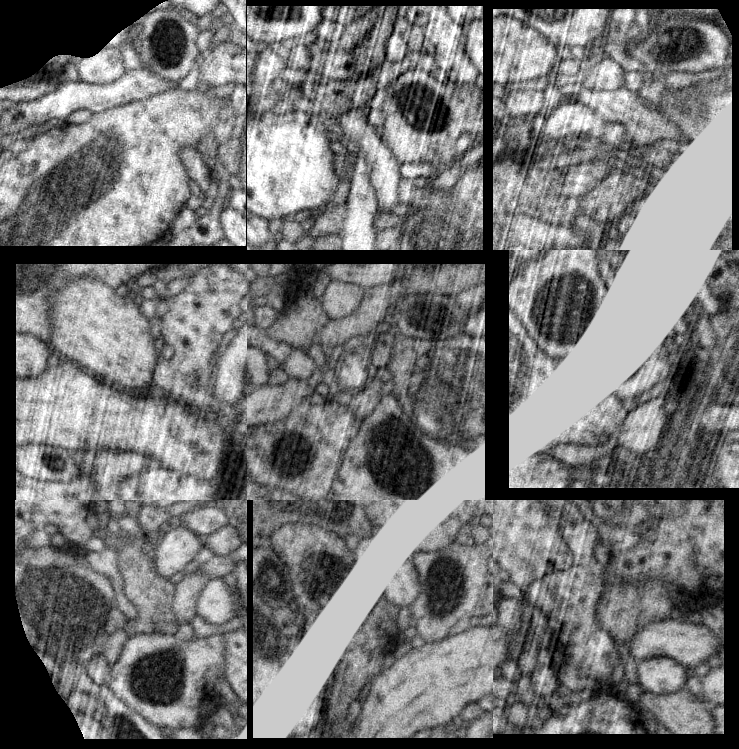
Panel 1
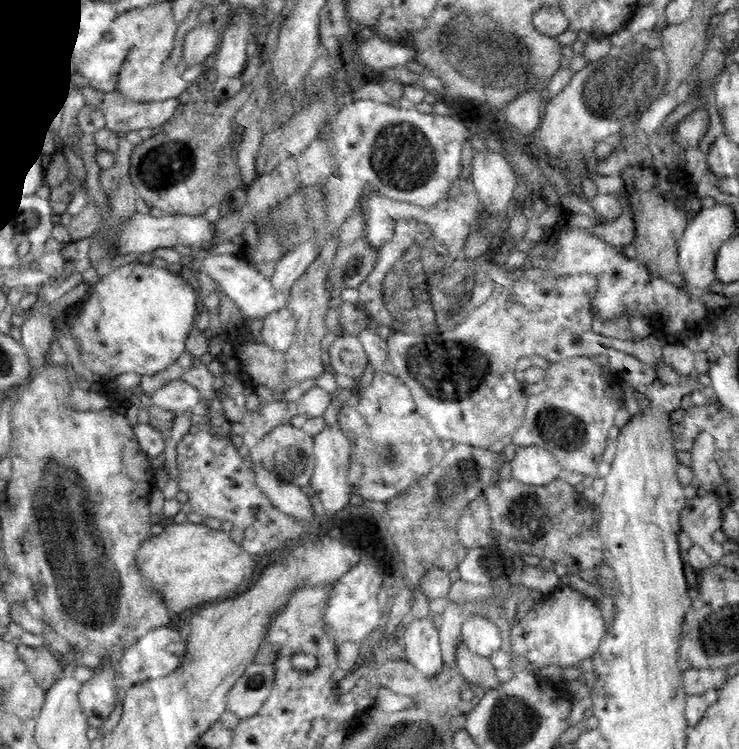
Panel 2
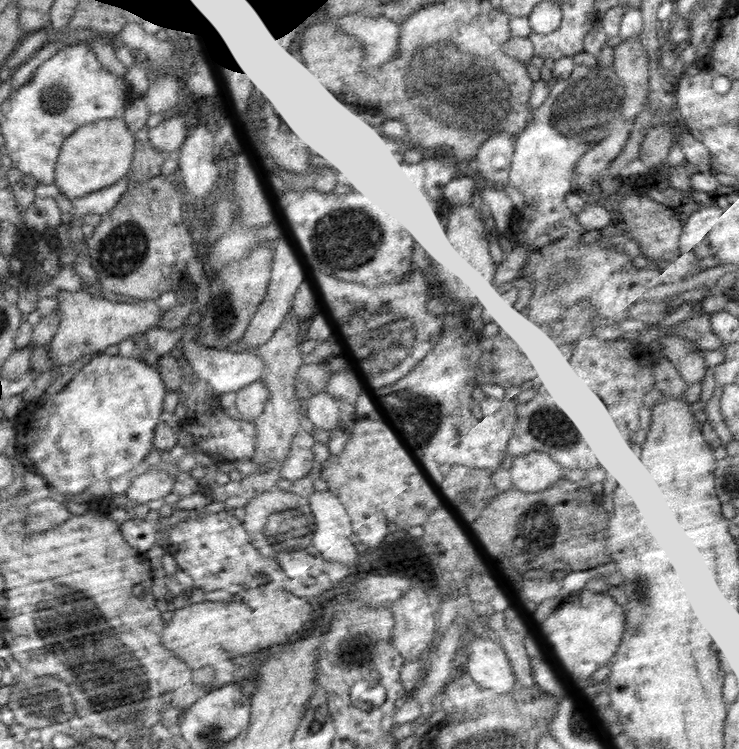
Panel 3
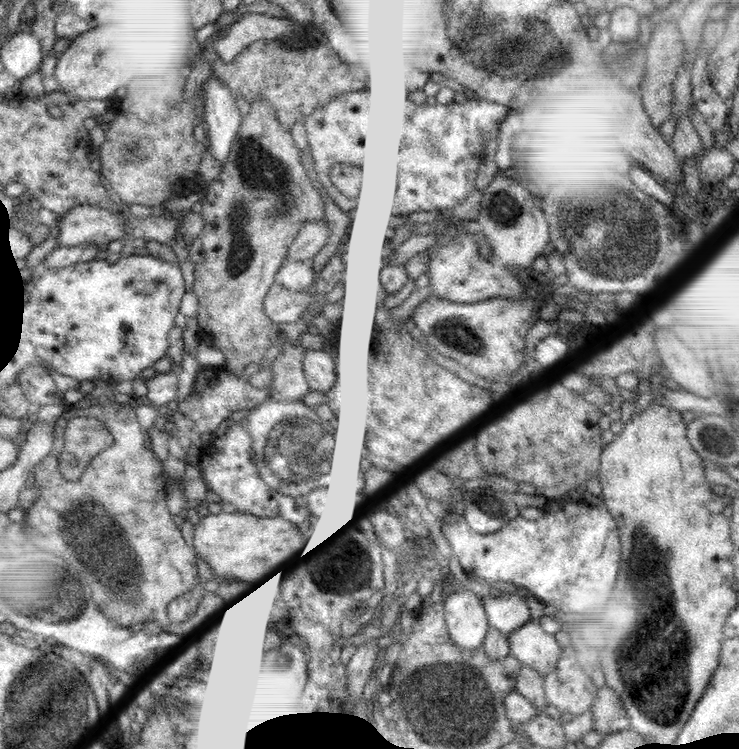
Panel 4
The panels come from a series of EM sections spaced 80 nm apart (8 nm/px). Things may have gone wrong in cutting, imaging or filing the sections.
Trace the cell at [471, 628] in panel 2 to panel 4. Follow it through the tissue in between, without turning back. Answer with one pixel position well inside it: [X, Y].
[504, 612]

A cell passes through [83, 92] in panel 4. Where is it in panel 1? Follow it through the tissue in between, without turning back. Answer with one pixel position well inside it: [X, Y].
[502, 49]

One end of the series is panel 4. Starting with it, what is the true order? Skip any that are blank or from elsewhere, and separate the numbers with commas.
4, 3, 2, 1

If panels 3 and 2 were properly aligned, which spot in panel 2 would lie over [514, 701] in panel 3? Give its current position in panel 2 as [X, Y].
[442, 695]

